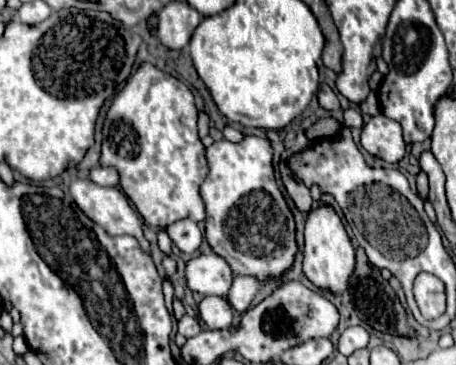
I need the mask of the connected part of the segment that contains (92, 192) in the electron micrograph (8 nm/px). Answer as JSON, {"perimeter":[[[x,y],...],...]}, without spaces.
{"perimeter":[[[74,179],[74,181],[70,183],[70,195],[72,195],[74,203],[76,203],[94,223],[98,223],[100,227],[104,227],[110,235],[132,235],[132,237],[136,237],[136,239],[142,243],[142,251],[150,253],[150,243],[146,237],[144,237],[144,233],[142,233],[142,223],[140,223],[140,219],[136,217],[134,209],[130,207],[128,197],[126,197],[120,189],[116,189],[116,187],[102,187],[102,185],[96,185],[96,183],[90,181],[90,179]]]}

